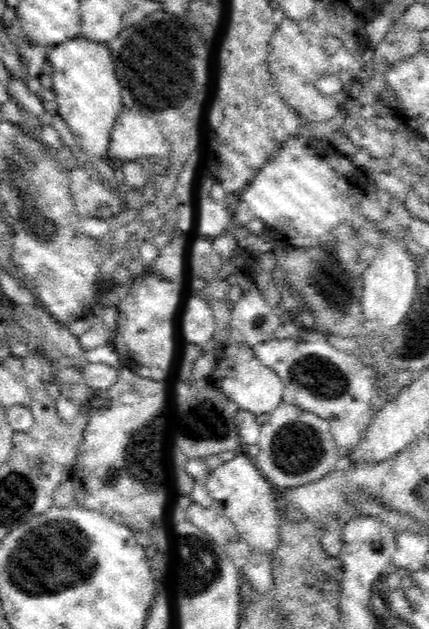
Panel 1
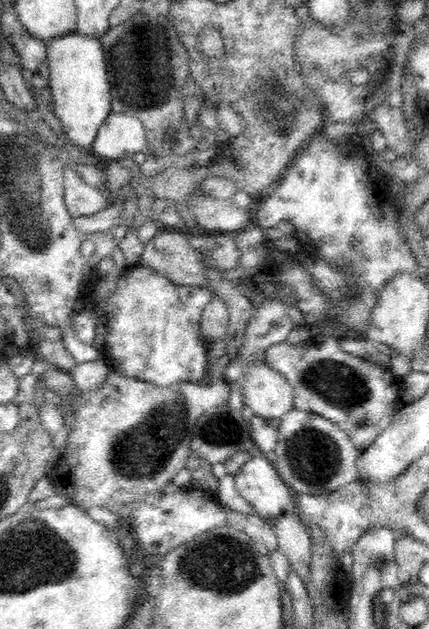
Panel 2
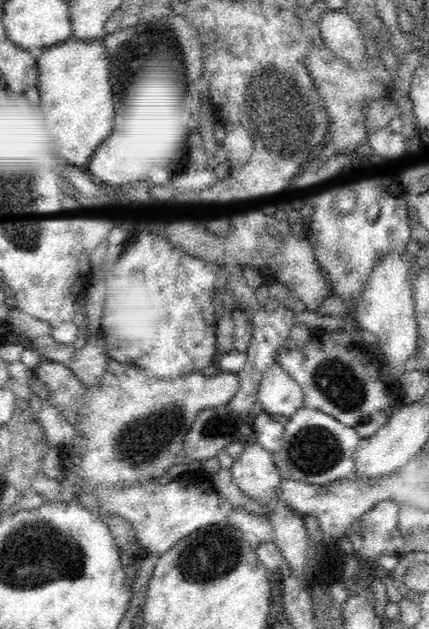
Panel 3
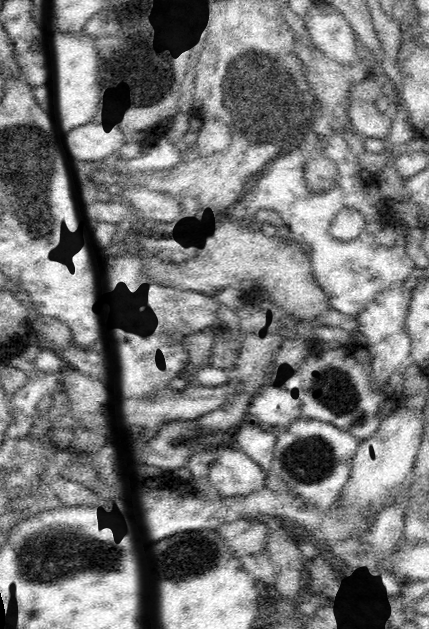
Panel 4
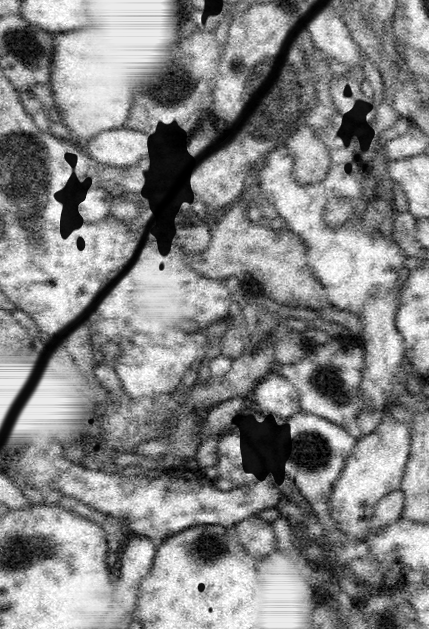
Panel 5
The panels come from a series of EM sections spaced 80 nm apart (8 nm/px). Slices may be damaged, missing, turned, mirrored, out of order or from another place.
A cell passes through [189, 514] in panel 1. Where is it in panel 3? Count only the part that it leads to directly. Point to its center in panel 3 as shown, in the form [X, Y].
[258, 530]

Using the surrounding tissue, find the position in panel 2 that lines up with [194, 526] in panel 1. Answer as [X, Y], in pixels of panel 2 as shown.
[229, 528]

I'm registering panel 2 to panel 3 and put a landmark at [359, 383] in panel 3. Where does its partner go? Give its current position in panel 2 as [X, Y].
[361, 386]

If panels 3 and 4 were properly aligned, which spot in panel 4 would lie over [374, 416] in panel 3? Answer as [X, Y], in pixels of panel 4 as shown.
[370, 415]

